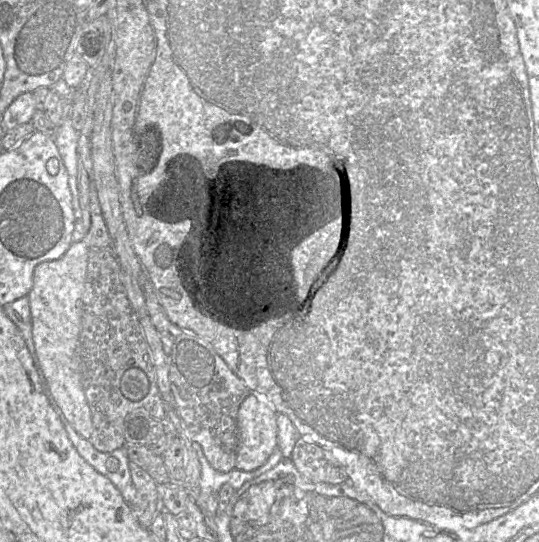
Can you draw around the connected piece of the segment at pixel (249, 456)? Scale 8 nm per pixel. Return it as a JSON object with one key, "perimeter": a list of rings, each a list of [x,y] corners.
{"perimeter":[[[250,393],[238,410],[238,450],[235,467],[251,471],[261,466],[277,447],[276,411],[257,394]]]}

